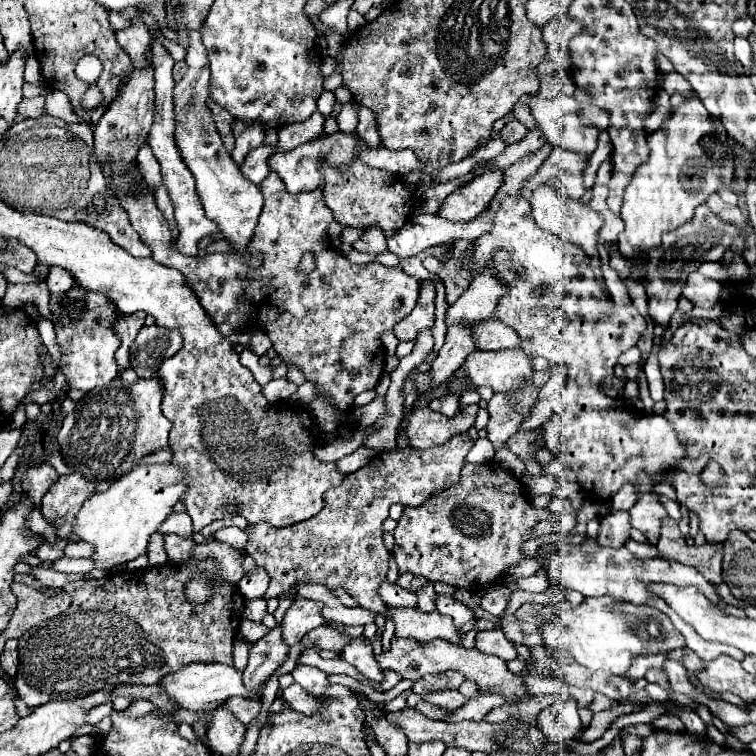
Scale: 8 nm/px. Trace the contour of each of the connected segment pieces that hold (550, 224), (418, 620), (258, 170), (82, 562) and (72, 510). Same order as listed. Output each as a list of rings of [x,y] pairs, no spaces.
[[[542,185],[536,193],[532,193],[530,195],[530,203],[532,203],[532,217],[534,217],[534,221],[536,221],[536,225],[540,229],[544,229],[544,231],[548,231],[552,235],[558,235],[562,241],[570,241],[570,243],[582,247],[582,251],[590,257],[590,265],[592,265],[596,281],[600,281],[602,291],[606,295],[610,295],[608,289],[606,289],[604,277],[602,277],[600,257],[598,257],[598,249],[596,249],[596,245],[598,245],[598,231],[604,225],[602,217],[596,211],[592,211],[588,205],[584,205],[580,199],[572,199],[564,191],[554,189],[552,185]]]
[[[386,607],[382,613],[386,619],[394,621],[396,631],[394,637],[412,637],[418,641],[432,641],[432,639],[446,639],[450,643],[460,643],[456,627],[452,625],[450,617],[440,615],[436,611],[422,613],[420,609],[394,609]]]
[[[256,147],[252,151],[248,151],[246,159],[242,165],[238,165],[238,169],[242,171],[242,175],[252,181],[254,185],[260,185],[260,181],[270,173],[270,167],[268,167],[268,157],[276,151],[276,147]]]
[[[60,557],[52,563],[52,569],[64,571],[64,573],[88,573],[94,569],[90,559],[70,559],[70,557]]]
[[[78,473],[60,477],[42,499],[42,515],[56,529],[58,539],[68,539],[68,527],[82,503],[94,495],[94,481],[86,481]]]

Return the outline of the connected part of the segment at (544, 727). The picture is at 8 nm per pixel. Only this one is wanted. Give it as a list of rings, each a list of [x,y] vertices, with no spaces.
[[[574,701],[566,703],[554,703],[540,711],[536,719],[538,729],[546,737],[548,743],[562,743],[572,739],[580,731],[580,717],[578,717],[578,707]]]

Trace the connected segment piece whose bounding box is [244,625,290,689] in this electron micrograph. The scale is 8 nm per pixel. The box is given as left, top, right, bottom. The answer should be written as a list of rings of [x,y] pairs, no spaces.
[[[276,625],[250,647],[250,659],[244,669],[246,685],[250,685],[250,689],[258,689],[262,681],[268,681],[270,673],[276,673],[276,669],[286,661],[288,651],[290,647],[282,641],[282,629]]]

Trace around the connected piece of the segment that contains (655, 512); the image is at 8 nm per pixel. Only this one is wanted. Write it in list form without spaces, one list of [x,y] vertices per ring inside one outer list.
[[[642,493],[638,503],[628,511],[630,513],[630,523],[634,529],[638,529],[650,545],[658,543],[660,537],[660,523],[662,519],[668,517],[666,509],[658,503],[658,495],[652,493]]]

